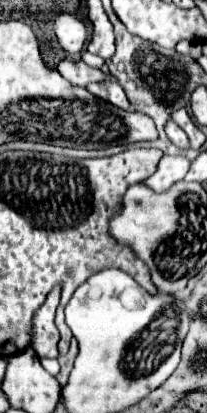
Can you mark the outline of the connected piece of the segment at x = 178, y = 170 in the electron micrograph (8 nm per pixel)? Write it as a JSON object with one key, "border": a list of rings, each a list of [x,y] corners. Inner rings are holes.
{"border":[[[163,156],[155,174],[149,176],[149,180],[143,180],[143,184],[149,186],[153,192],[165,192],[173,186],[173,182],[183,180],[187,170],[189,170],[189,158],[185,158],[185,156]]]}

